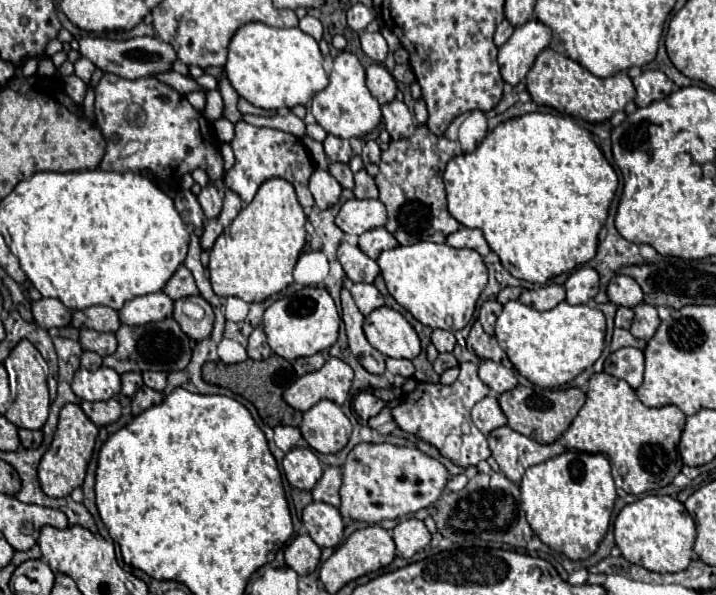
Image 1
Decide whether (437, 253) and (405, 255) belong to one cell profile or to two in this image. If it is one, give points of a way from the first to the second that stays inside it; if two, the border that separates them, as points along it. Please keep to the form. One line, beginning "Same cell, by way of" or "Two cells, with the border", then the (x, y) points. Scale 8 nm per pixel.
Same cell, by way of (421, 251)

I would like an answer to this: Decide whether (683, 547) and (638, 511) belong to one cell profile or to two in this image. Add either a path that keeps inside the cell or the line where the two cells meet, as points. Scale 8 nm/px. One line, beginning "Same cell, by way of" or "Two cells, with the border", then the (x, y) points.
Same cell, by way of (667, 530)

